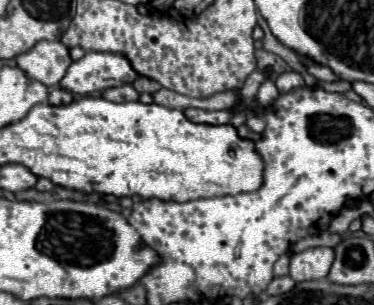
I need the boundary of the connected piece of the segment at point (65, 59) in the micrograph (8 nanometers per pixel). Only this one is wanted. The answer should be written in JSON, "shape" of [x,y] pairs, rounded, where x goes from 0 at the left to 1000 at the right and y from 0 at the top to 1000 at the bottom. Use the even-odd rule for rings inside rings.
{"shape":[[[102,138],[86,164],[43,184],[48,223],[75,243],[75,256],[144,282],[176,243],[176,223],[193,210],[182,157],[166,138]]]}

